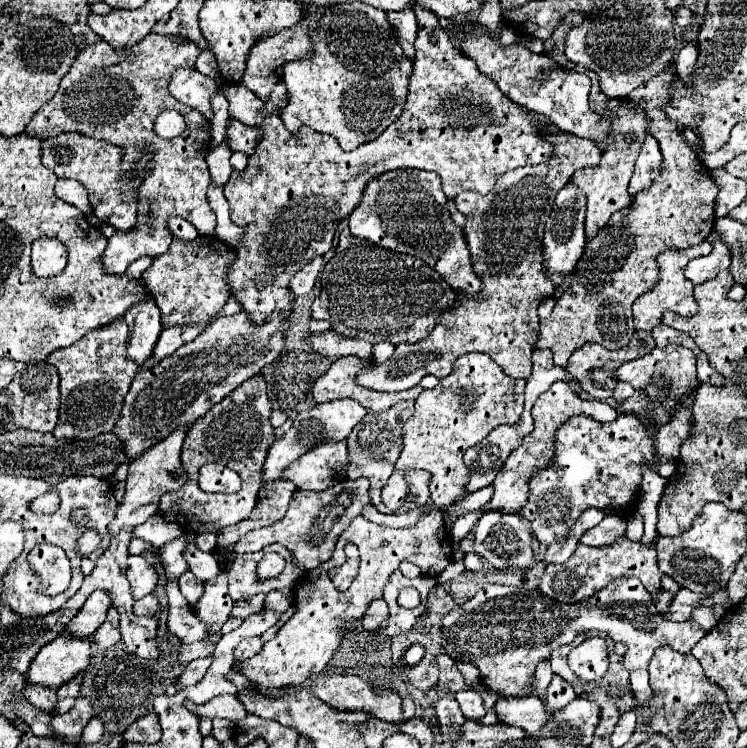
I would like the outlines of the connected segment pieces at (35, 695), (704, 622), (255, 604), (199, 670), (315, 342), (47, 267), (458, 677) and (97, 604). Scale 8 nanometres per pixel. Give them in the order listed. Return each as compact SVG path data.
M26 685L26 699L40 711L44 713L54 713L56 711L56 691L40 685Z
M698 607L694 613L692 613L692 619L704 629L704 631L710 631L714 625L716 625L716 619L714 619L714 613L710 607Z
M256 595L256 597L252 597L250 601L235 602L234 609L232 609L232 617L246 619L246 617L250 617L252 613L258 613L262 607L264 607L264 595Z
M208 657L208 659L196 659L196 661L188 663L186 669L184 669L184 673L178 677L176 684L184 688L198 683L204 677L204 673L208 671L210 663L212 663L212 657Z
M332 329L318 335L310 335L306 341L318 355L328 357L328 359L338 359L344 355L358 355L364 361L368 361L373 357L372 345L368 341L348 339L344 335L338 335Z
M42 237L32 243L32 273L36 277L54 277L66 267L68 251L52 237Z
M438 655L436 657L436 665L440 667L440 677L438 677L438 689L444 691L444 693L456 693L456 691L464 691L466 689L466 683L464 683L464 677L462 673L458 671L456 663L448 657L448 655Z
M94 591L84 603L84 607L78 611L78 615L66 625L68 633L76 633L76 637L90 637L104 623L110 605L112 601L108 593Z

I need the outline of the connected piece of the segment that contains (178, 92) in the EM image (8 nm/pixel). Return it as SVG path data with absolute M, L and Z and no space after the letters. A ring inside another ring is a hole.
M178 69L168 85L172 97L176 97L178 101L198 109L206 119L212 119L212 93L216 93L218 83L212 77L206 77L198 71L190 71L190 69Z

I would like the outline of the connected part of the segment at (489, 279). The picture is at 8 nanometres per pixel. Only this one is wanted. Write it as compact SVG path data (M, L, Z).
M543 133L546 140L554 145L552 156L548 160L548 165L534 165L534 167L524 167L516 169L510 173L504 173L496 187L488 195L480 195L474 191L464 191L460 193L454 203L460 213L466 215L466 241L468 249L472 253L472 265L478 277L484 283L484 289L476 295L476 299L466 299L460 295L452 311L446 311L442 315L442 321L436 325L436 329L428 335L428 339L422 339L412 345L398 345L394 355L382 363L382 365L372 365L370 369L364 369L356 381L360 385L366 385L368 389L376 391L404 391L412 389L420 383L424 375L436 375L438 379L446 377L454 361L460 355L478 351L490 355L500 369L512 377L512 379L528 379L532 371L532 353L536 349L538 341L538 305L542 299L552 295L552 281L544 273L542 265L542 237L544 237L544 223L550 217L554 197L556 193L570 181L572 173L580 167L596 167L600 163L600 149L596 143L590 139L580 139L570 133Z

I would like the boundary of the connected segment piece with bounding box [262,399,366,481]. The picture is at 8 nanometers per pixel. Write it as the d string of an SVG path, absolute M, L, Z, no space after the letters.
M340 399L340 401L328 401L322 405L316 405L308 411L302 411L296 419L294 425L272 443L268 457L266 457L266 465L264 465L264 475L262 481L276 481L280 479L284 467L288 467L292 461L296 461L302 453L310 451L312 447L320 445L320 443L328 443L328 441L346 441L348 435L352 433L352 429L362 421L362 417L366 415L366 409L352 401L352 399Z

